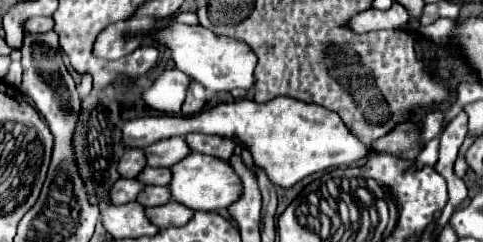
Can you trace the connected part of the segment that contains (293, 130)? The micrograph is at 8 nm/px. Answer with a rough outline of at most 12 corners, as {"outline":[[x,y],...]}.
{"outline":[[284,96],[194,118],[144,116],[126,148],[178,132],[240,142],[280,188],[350,166],[368,146],[338,114]]}

